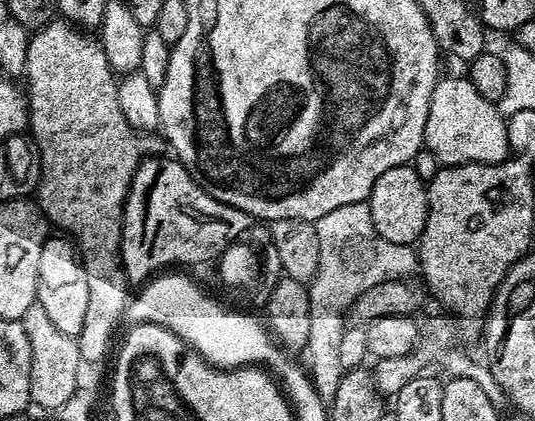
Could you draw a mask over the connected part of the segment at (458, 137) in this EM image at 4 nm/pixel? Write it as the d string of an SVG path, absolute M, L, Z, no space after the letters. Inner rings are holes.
M444 75L435 83L433 98L429 98L429 118L425 118L423 127L423 144L443 166L499 164L508 159L509 153L512 151L511 143L507 137L507 120L499 111L496 101L481 98L481 94L477 94L477 86L473 86L473 82L466 75Z

